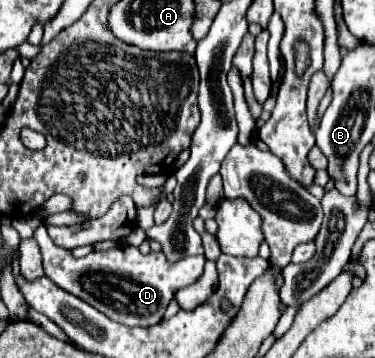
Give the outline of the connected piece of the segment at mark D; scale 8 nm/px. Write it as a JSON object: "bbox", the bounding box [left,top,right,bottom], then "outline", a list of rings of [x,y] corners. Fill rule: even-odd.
{"bbox":[33,226,207,326],"outline":[[[39,226],[33,238],[41,248],[47,278],[97,308],[107,318],[127,326],[153,326],[161,322],[175,292],[197,282],[203,274],[203,266],[207,260],[201,254],[169,264],[161,252],[149,252],[147,256],[143,256],[139,248],[133,246],[117,246],[107,252],[91,252],[85,258],[75,260],[69,250],[53,244],[45,226]]]}

